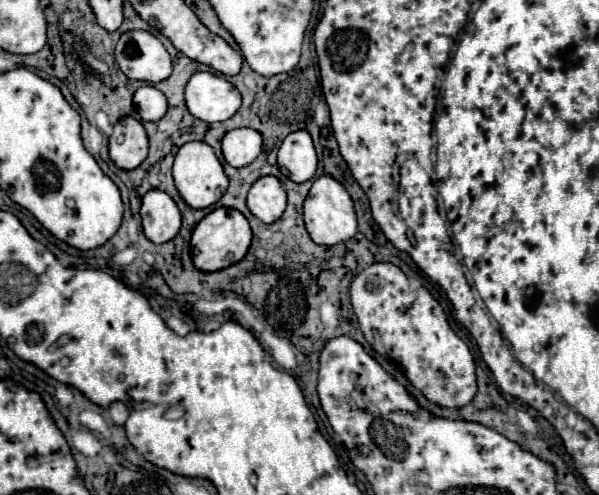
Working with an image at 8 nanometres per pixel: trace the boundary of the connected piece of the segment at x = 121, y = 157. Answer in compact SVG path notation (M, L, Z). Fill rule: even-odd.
M123 117L113 127L109 137L109 157L125 171L137 169L147 157L147 133L133 117Z

